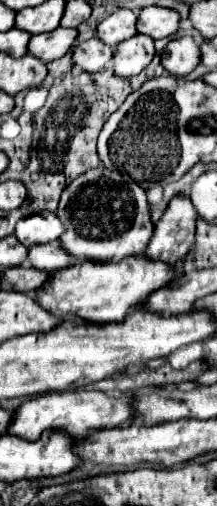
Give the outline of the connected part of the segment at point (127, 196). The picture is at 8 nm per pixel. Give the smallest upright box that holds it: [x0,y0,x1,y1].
[56,167,154,261]

